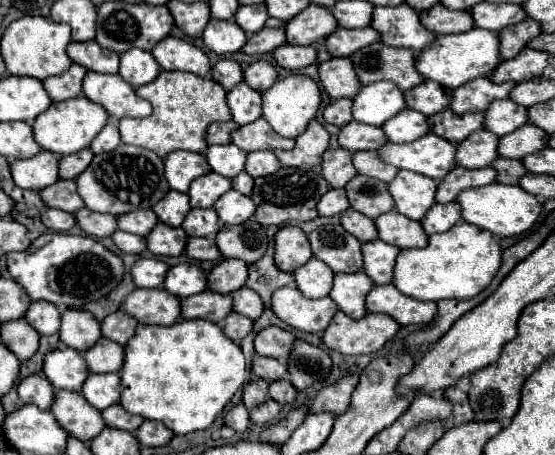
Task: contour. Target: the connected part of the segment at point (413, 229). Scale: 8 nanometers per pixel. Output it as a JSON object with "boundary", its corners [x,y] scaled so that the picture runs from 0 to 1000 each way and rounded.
{"boundary":[[[694,466],[676,484],[683,523],[715,545],[762,545],[769,536],[769,519],[755,488],[733,484],[733,475],[719,466]]]}

